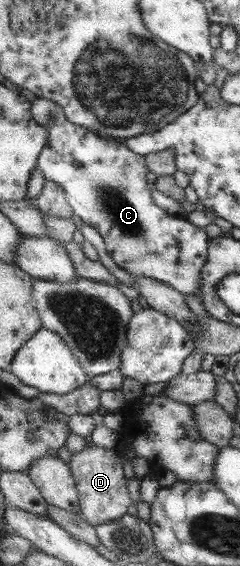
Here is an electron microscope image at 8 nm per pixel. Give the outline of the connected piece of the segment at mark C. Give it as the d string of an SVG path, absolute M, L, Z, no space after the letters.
M36 97L33 101L33 116L50 133L46 152L39 157L38 168L46 175L47 181L55 181L66 190L67 201L75 215L102 236L113 261L132 277L152 277L176 288L180 293L201 297L202 269L210 255L208 233L204 228L189 223L185 217L166 213L152 201L150 183L146 179L149 166L146 156L137 154L126 144L103 139L98 132L74 124L66 117L64 109L52 100Z

